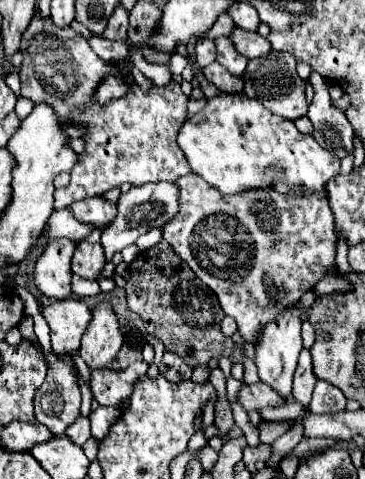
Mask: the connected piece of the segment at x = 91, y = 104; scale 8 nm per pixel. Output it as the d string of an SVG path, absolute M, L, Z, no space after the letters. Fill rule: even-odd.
M35 16L21 38L21 54L23 64L19 68L21 78L21 96L29 98L33 104L49 104L53 106L53 112L59 114L61 120L67 120L79 128L87 130L85 136L85 152L77 154L77 162L71 170L71 184L67 188L54 191L54 208L67 208L71 202L87 198L87 196L101 196L111 188L119 188L121 184L131 186L143 186L147 182L175 182L177 178L189 174L189 164L181 148L177 146L177 132L187 120L187 96L181 92L179 82L169 82L167 86L151 86L149 90L141 90L131 74L125 74L125 70L117 70L115 64L103 62L97 58L97 54L91 50L89 42L67 28L53 26L51 20L41 20ZM107 74L123 74L123 78L129 82L129 94L125 98L109 100L107 104L99 104L93 94L97 86L107 78Z

